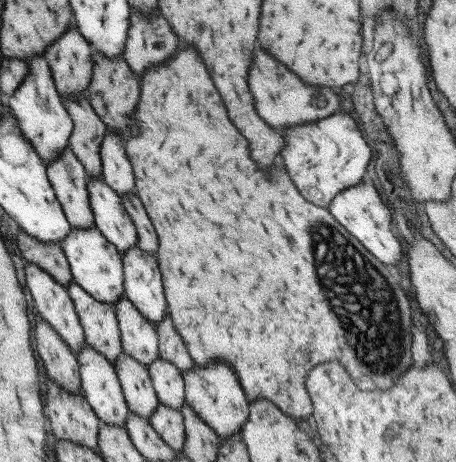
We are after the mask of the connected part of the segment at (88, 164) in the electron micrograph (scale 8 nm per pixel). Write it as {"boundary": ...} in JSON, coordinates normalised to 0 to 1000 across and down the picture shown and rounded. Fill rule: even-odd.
{"boundary":[[[186,197],[149,208],[138,223],[162,264],[149,316],[186,361],[193,385],[204,381],[219,385],[224,381],[219,318],[235,290],[232,273],[195,225]]]}

